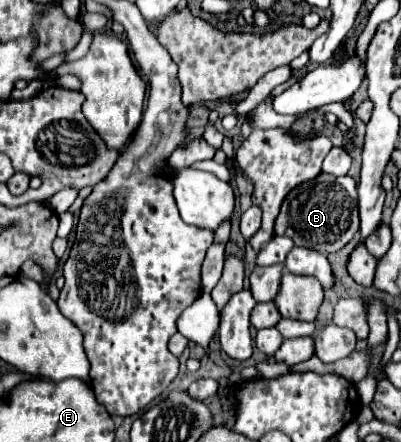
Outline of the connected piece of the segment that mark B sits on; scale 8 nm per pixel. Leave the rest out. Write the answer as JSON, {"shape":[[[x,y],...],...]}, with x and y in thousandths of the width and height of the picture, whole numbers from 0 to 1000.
{"shape":[[[793,396],[788,405],[728,428],[728,441],[708,450],[698,486],[688,495],[688,532],[718,532],[748,559],[773,559],[798,572],[848,568],[878,545],[893,514],[893,437],[888,410],[873,396]]]}

